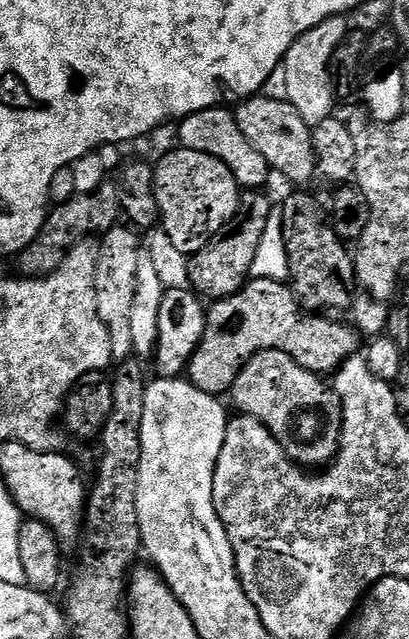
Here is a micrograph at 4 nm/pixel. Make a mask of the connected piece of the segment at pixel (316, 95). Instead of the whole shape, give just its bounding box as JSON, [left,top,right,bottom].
[281,16,348,128]

